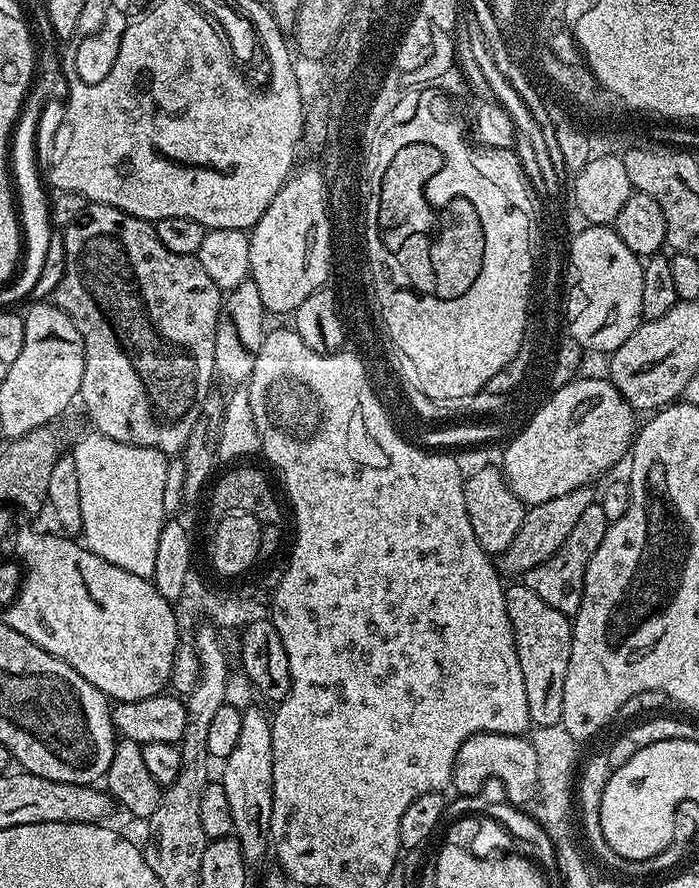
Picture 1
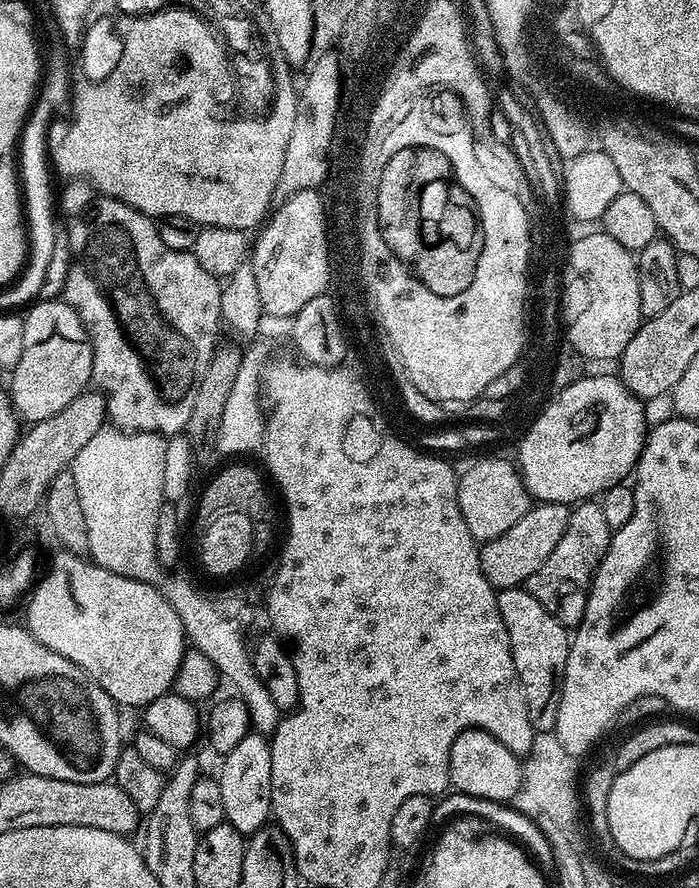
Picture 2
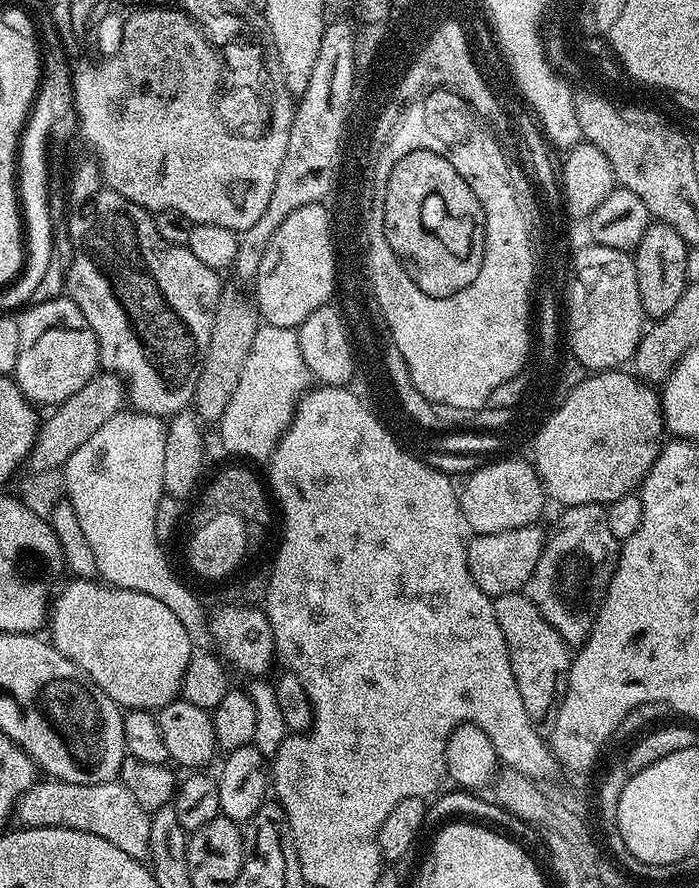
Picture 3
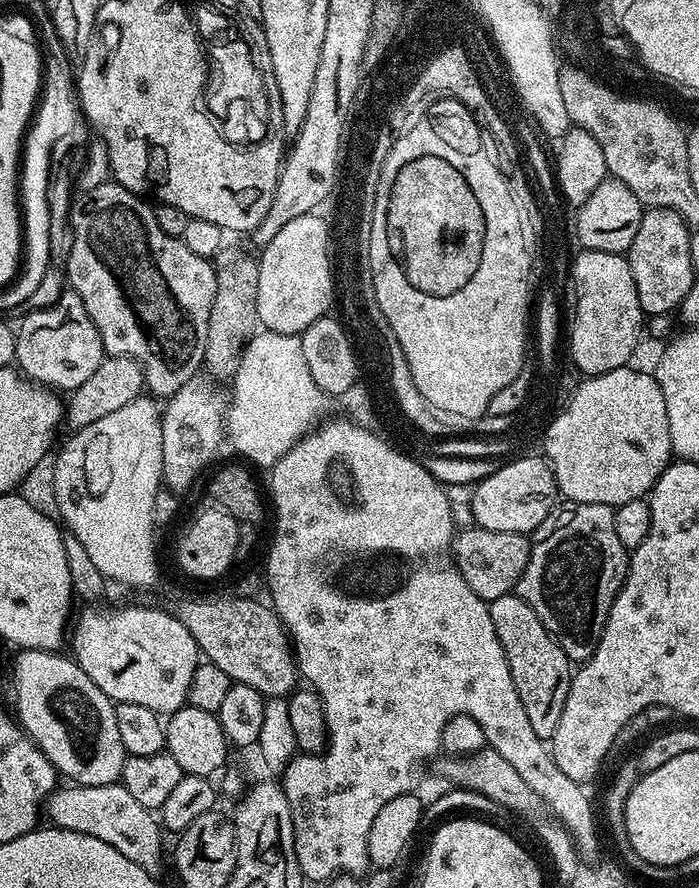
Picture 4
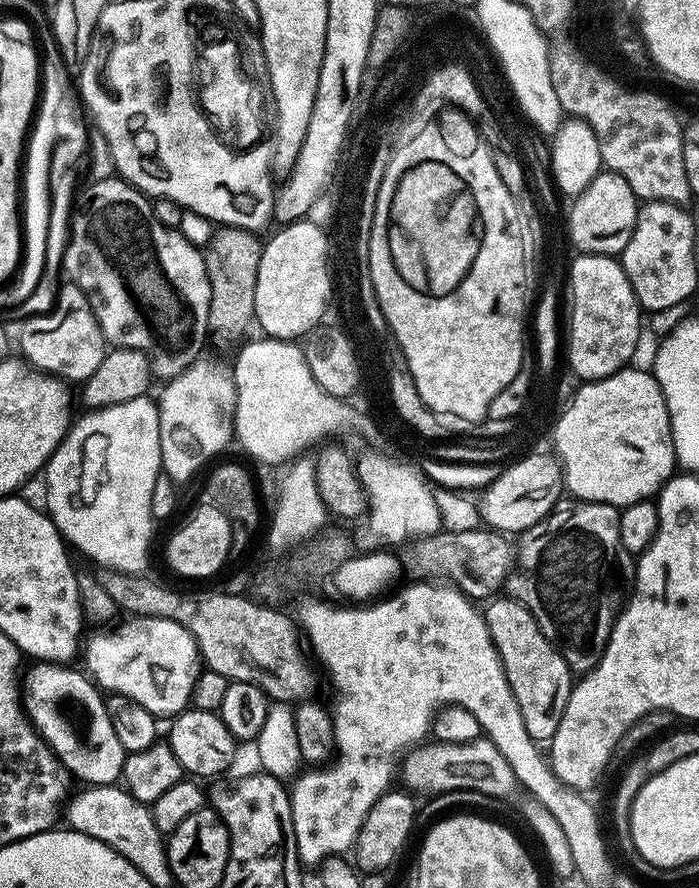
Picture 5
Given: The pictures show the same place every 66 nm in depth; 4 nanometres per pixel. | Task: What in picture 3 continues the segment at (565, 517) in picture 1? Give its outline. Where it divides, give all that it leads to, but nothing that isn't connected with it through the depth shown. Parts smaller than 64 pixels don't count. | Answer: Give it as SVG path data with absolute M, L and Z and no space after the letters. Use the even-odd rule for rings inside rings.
M535 523L502 530L498 534L473 535L467 541L470 578L474 578L480 589L493 598L524 589L530 582L530 574L534 574L534 566L538 566L538 558L542 558L546 532L540 527Z

